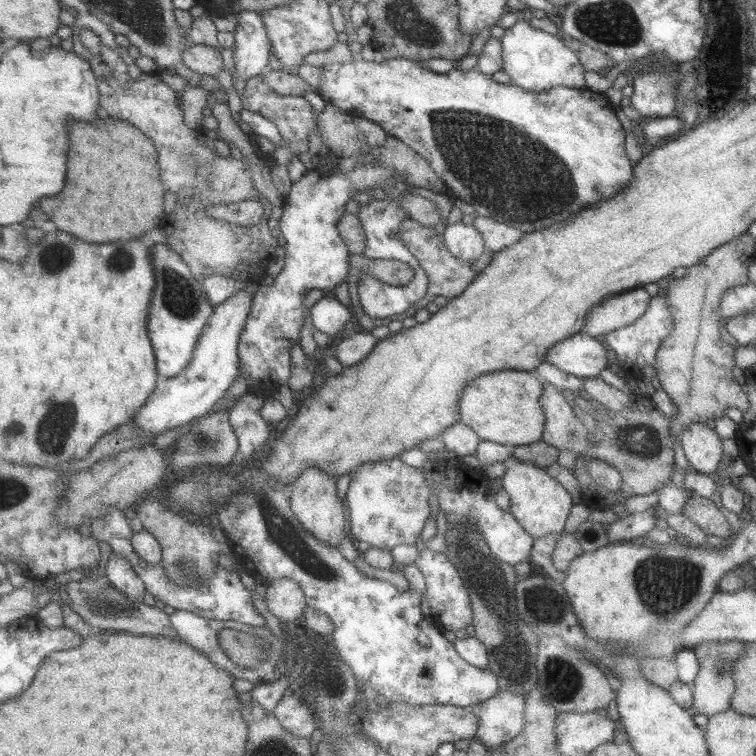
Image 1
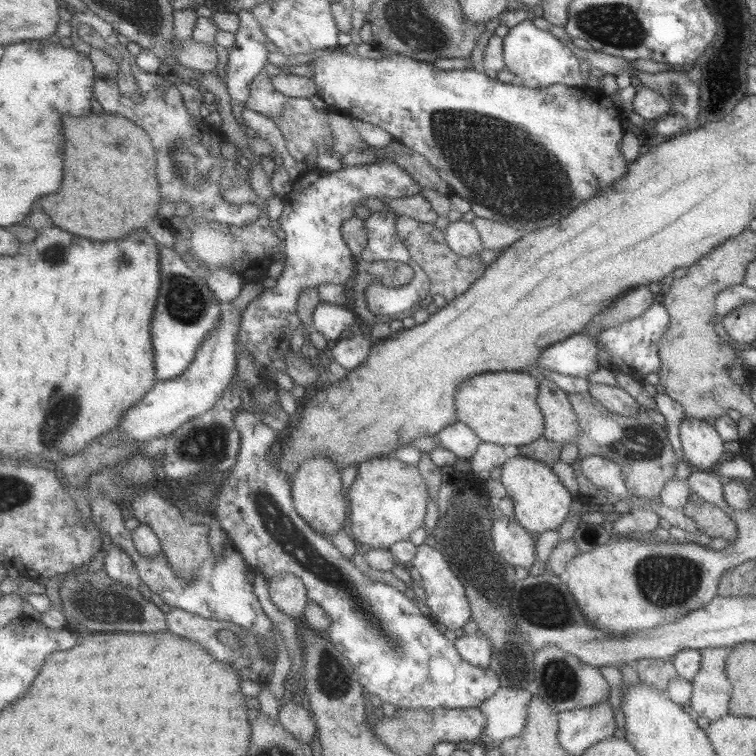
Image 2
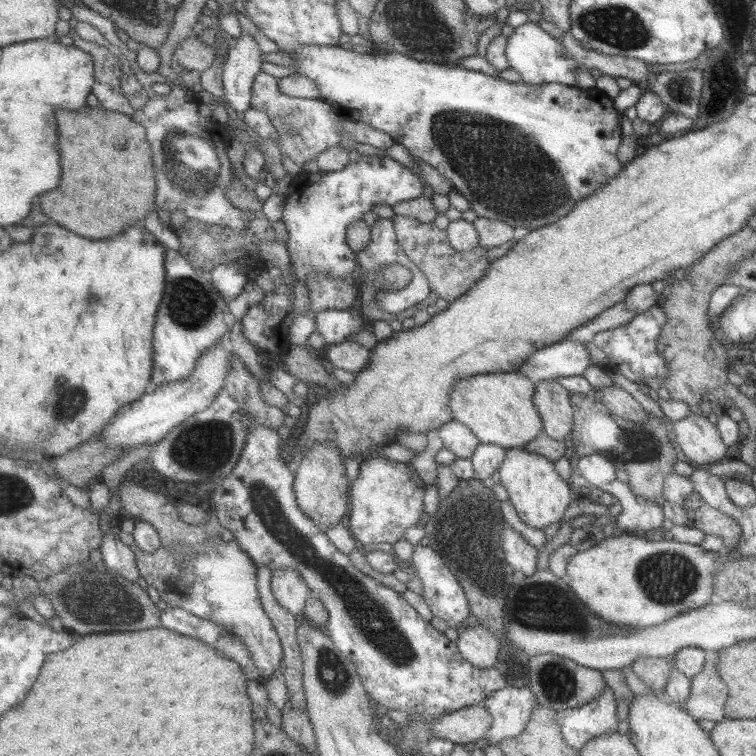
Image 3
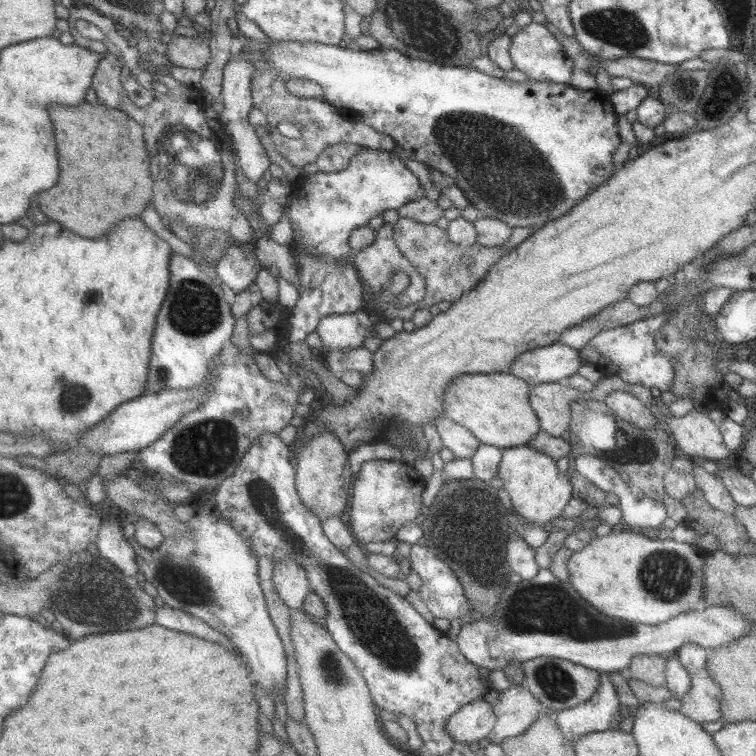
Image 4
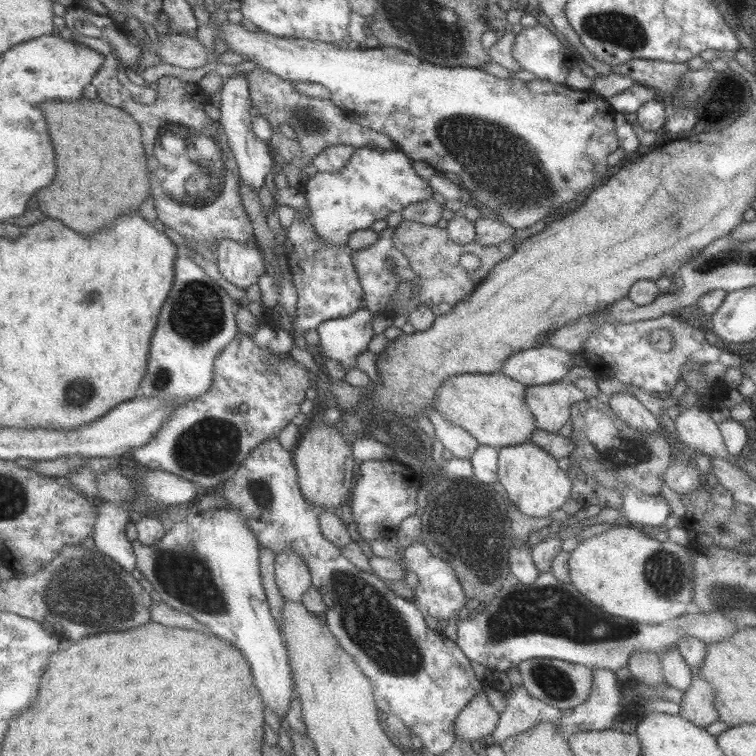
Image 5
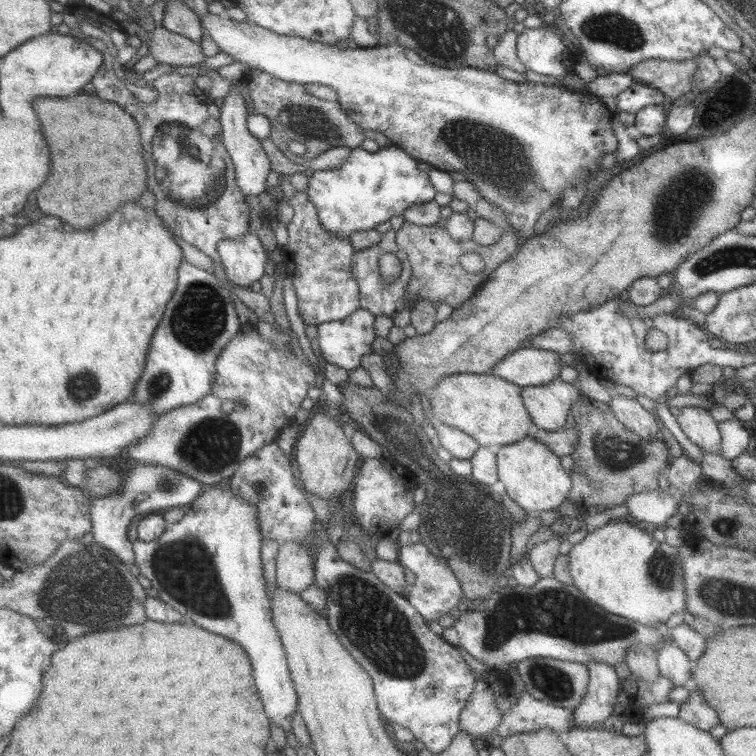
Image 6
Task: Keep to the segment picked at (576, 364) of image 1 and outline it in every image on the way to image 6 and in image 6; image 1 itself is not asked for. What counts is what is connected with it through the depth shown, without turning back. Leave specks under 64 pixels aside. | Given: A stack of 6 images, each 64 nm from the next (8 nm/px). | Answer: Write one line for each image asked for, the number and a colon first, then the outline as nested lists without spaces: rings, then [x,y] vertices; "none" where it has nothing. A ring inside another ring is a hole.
2: [[[587,334],[569,336],[545,348],[529,374],[537,380],[543,378],[543,372],[559,372],[565,376],[587,380],[593,372],[601,368],[597,360],[597,350],[599,346],[595,338],[589,338]]]
3: [[[563,340],[537,350],[527,364],[519,368],[519,374],[533,384],[541,380],[555,380],[559,376],[583,376],[585,368],[593,366],[585,344],[575,340]]]
4: [[[555,342],[543,348],[523,352],[523,356],[519,356],[515,364],[511,364],[509,374],[527,382],[529,386],[537,386],[567,380],[569,376],[577,374],[581,366],[583,360],[577,348]]]
5: [[[537,346],[511,356],[511,360],[503,364],[501,374],[527,388],[561,382],[573,366],[571,352],[555,346]]]
6: [[[519,348],[511,352],[489,376],[497,376],[519,388],[527,386],[547,386],[549,382],[557,380],[561,372],[561,360],[553,350],[541,348]]]

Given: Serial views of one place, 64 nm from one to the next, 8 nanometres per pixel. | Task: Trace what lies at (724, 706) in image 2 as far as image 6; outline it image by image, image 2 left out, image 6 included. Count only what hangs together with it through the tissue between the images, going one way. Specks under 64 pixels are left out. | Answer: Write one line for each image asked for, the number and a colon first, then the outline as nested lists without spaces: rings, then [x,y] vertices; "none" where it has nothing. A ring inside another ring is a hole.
3: [[[713,652],[715,658],[707,660],[699,674],[691,678],[691,694],[683,702],[685,712],[699,720],[711,720],[721,722],[725,718],[725,702],[729,688],[723,684],[719,672],[717,672],[717,652]]]
4: [[[703,668],[691,676],[691,688],[683,696],[679,712],[695,720],[697,724],[717,722],[723,718],[723,712],[719,708],[721,694],[721,686]]]
5: [[[699,668],[693,670],[691,686],[683,692],[679,704],[679,716],[701,728],[719,720],[719,712],[715,708],[715,688],[701,678]]]
6: [[[689,686],[687,702],[679,706],[679,718],[685,720],[687,724],[693,724],[695,728],[703,732],[709,732],[711,726],[719,724],[717,712],[707,704],[707,700],[703,698],[703,692],[695,690],[693,686]]]

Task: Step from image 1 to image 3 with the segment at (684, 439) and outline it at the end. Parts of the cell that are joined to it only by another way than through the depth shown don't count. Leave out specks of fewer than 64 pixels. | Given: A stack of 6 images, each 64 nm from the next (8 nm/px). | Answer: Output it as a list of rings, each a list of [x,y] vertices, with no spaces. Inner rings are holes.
[[[687,414],[675,422],[665,420],[665,424],[669,424],[669,430],[675,432],[677,452],[693,468],[705,468],[707,464],[725,460],[725,452],[729,448],[721,442],[717,428],[707,418]]]

